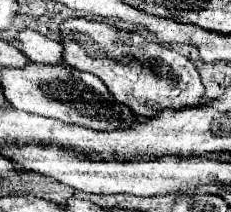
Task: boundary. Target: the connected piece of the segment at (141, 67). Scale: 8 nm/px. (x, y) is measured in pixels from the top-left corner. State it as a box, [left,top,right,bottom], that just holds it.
[60,17,204,117]

